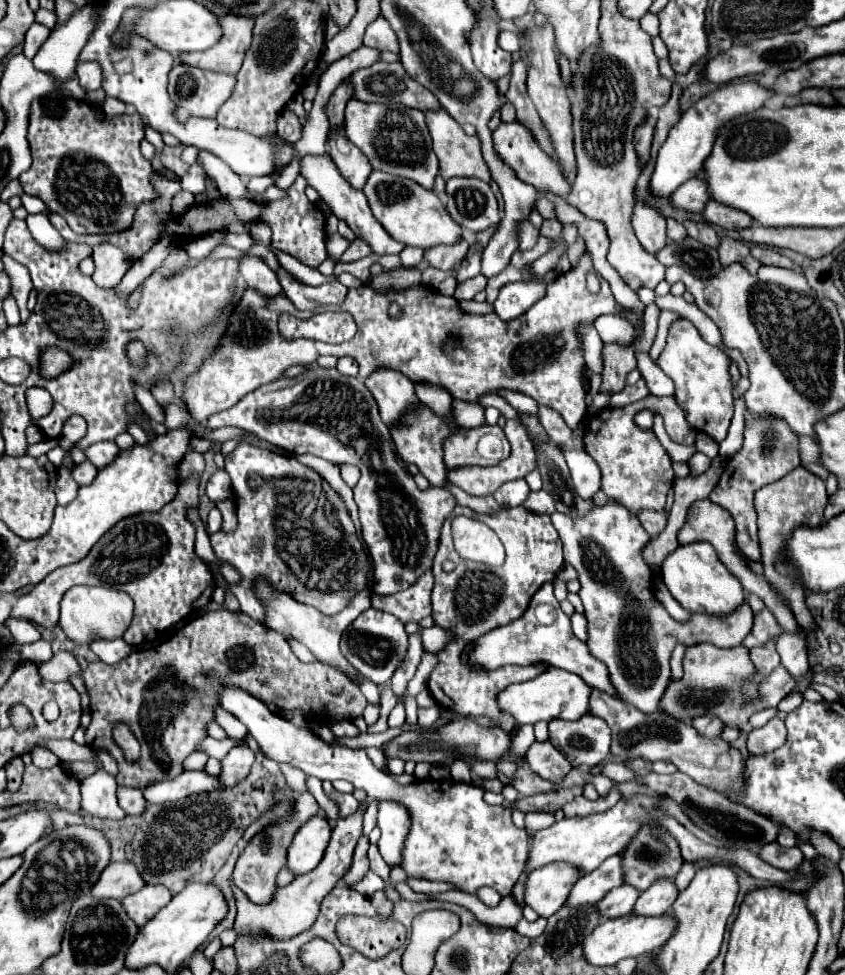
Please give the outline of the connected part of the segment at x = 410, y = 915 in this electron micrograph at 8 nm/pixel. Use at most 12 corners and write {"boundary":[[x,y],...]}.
{"boundary":[[399,900],[393,918],[411,934],[411,920],[425,910],[441,908],[441,902]]}

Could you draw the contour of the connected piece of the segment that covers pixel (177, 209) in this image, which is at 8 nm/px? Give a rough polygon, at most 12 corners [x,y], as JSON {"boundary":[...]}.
{"boundary":[[185,190],[173,200],[173,214],[185,214],[195,202]]}

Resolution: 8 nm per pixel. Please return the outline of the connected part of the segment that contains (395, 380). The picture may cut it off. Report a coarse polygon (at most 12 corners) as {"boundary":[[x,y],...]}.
{"boundary":[[383,366],[367,376],[381,418],[395,424],[415,406],[413,382]]}

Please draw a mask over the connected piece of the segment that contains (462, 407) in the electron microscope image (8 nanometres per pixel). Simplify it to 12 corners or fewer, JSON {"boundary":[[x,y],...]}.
{"boundary":[[453,398],[451,414],[457,426],[485,424],[483,406]]}

